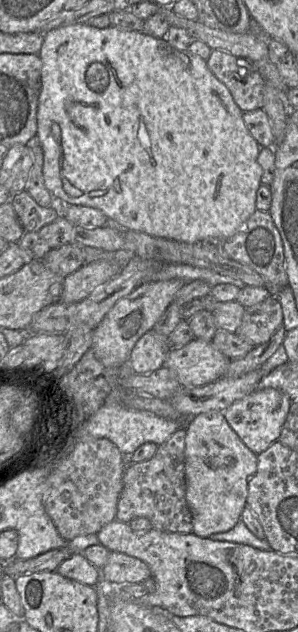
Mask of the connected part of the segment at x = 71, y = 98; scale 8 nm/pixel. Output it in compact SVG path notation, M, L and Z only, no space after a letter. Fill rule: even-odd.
M78 23L61 26L43 35L38 53L42 61L42 87L37 107L36 140L43 149L43 177L45 187L65 206L82 205L101 210L111 223L124 229L172 239L180 242L219 242L232 237L256 211L256 194L263 169L257 158L261 145L250 134L243 121L243 111L235 103L229 89L211 72L207 61L191 53L188 46L177 46L165 38L157 38L141 31L109 26L103 29ZM80 102L95 109L95 117L87 126L76 125L69 114L69 104Z

